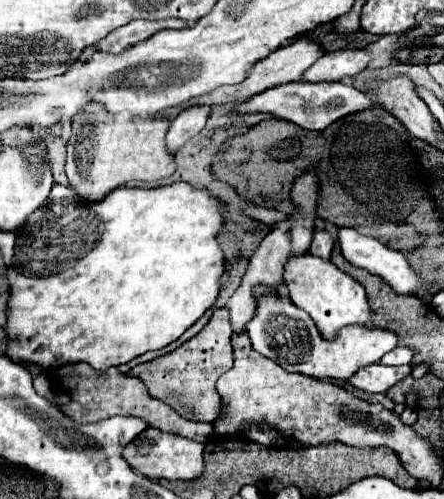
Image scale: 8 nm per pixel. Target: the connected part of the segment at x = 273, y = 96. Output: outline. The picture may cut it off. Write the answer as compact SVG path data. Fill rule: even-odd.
M289 82L289 84L281 84L277 88L269 88L261 94L255 94L251 100L239 104L235 110L237 112L267 112L267 114L289 120L301 128L307 128L307 130L323 130L347 114L371 110L373 106L375 106L375 102L369 100L361 90L353 88L351 84L343 84L343 82L319 82L319 84Z

